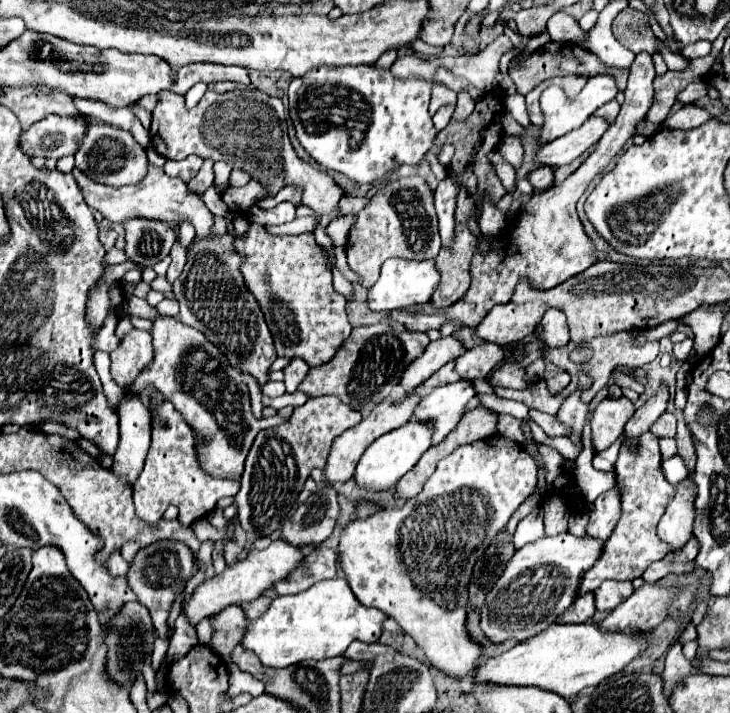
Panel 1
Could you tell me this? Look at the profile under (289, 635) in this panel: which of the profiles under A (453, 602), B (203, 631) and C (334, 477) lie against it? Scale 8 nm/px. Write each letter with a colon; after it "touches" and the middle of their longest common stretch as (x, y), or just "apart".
A: touches (361, 602)
B: apart
C: apart

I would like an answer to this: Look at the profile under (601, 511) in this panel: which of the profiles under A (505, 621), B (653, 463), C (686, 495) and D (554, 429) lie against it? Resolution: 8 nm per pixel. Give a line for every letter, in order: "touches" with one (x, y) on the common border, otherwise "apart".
A: touches (593, 539)
B: touches (619, 515)
C: apart
D: apart

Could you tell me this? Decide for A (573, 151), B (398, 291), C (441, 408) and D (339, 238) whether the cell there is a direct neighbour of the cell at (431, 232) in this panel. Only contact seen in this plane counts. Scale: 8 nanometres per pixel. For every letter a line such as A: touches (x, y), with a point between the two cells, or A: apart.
A: apart
B: touches (399, 258)
C: apart
D: touches (350, 228)

